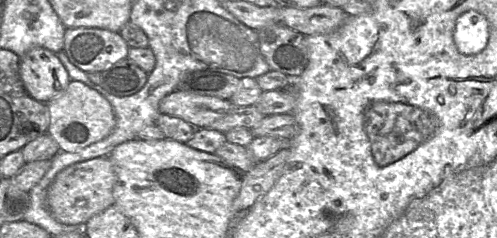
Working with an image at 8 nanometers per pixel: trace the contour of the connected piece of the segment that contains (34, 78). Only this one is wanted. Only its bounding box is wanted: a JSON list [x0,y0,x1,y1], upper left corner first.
[19,46,71,104]

